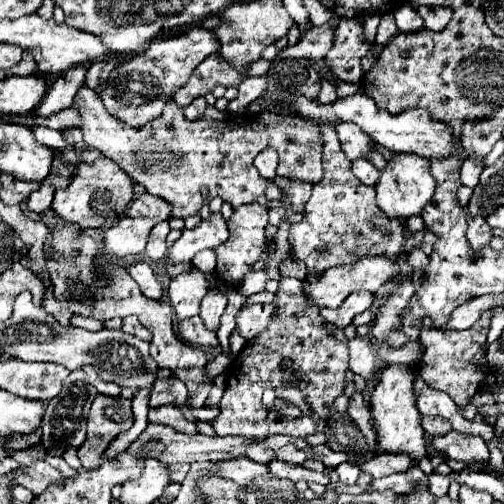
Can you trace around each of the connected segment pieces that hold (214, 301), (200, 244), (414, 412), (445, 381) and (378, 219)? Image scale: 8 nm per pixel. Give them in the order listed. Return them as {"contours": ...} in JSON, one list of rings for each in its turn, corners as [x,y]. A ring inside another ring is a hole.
{"contours":[[[[216,289],[208,291],[208,295],[204,295],[204,299],[202,299],[202,309],[200,309],[200,317],[202,317],[202,321],[206,323],[208,329],[218,329],[220,317],[222,317],[226,305],[228,305],[226,295],[220,293],[220,291],[216,291]],[[210,313],[216,313],[216,315],[220,313],[220,317],[210,317]]],[[[210,213],[194,229],[182,229],[180,239],[170,249],[172,263],[190,263],[202,249],[216,249],[228,239],[228,227],[222,213]]],[[[388,365],[374,387],[370,397],[370,409],[374,417],[374,429],[378,433],[378,443],[388,453],[408,453],[416,463],[426,455],[426,439],[424,429],[420,425],[422,415],[416,407],[416,391],[414,391],[416,373],[412,365]]],[[[492,309],[482,311],[480,319],[466,331],[434,329],[430,327],[430,321],[424,319],[424,327],[420,335],[420,343],[424,345],[424,355],[420,359],[422,365],[418,365],[418,373],[426,385],[448,393],[458,407],[470,403],[470,399],[482,385],[486,373],[490,371],[486,363],[486,335],[490,331],[492,315],[494,315]]],[[[320,123],[318,127],[322,127],[324,177],[314,185],[302,221],[290,227],[288,241],[292,256],[306,263],[308,273],[324,273],[336,261],[356,263],[362,255],[390,255],[390,259],[398,259],[404,249],[404,223],[382,215],[376,205],[374,187],[366,187],[354,177],[350,171],[352,163],[340,149],[334,127],[330,123]]]]}

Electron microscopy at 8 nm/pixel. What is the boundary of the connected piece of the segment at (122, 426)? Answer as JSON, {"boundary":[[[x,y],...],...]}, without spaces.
{"boundary":[[[98,395],[92,403],[88,417],[88,435],[82,447],[78,449],[78,457],[84,469],[96,469],[108,445],[122,433],[128,431],[134,423],[130,399]]]}

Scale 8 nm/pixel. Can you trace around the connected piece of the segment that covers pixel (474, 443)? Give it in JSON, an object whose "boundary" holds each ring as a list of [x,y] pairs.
{"boundary":[[[450,431],[444,437],[434,437],[432,445],[446,459],[462,461],[466,465],[490,461],[490,451],[488,451],[488,445],[484,443],[482,437],[474,437],[474,435],[464,435],[464,433]]]}

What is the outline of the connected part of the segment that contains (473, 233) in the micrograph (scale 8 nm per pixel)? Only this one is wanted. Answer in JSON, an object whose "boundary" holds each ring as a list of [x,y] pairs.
{"boundary":[[[466,209],[466,221],[468,221],[468,237],[470,237],[470,247],[480,249],[484,245],[490,243],[492,239],[492,229],[488,227],[488,223],[484,221],[482,215],[470,215]]]}

